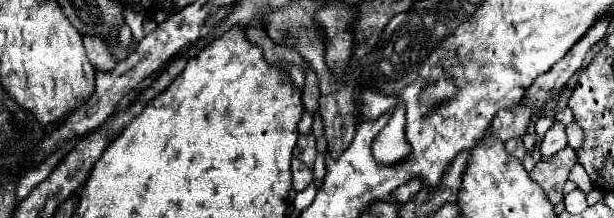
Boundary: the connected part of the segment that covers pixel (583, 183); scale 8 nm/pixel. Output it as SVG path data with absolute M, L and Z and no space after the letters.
M571 172L571 174L569 174L569 180L573 180L573 182L577 184L577 188L579 188L581 192L585 192L585 194L593 190L593 184L591 184L587 172Z

